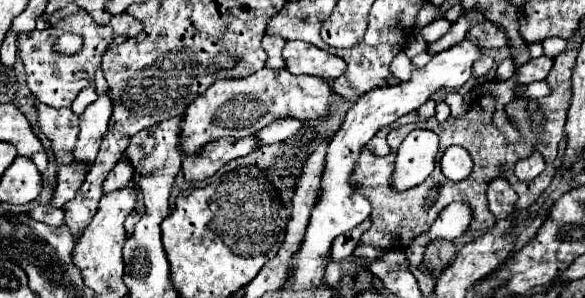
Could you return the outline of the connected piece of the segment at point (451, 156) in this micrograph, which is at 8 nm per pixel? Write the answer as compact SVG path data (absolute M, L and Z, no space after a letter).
M449 146L441 158L441 170L449 180L463 180L471 174L473 162L465 148L461 146Z

